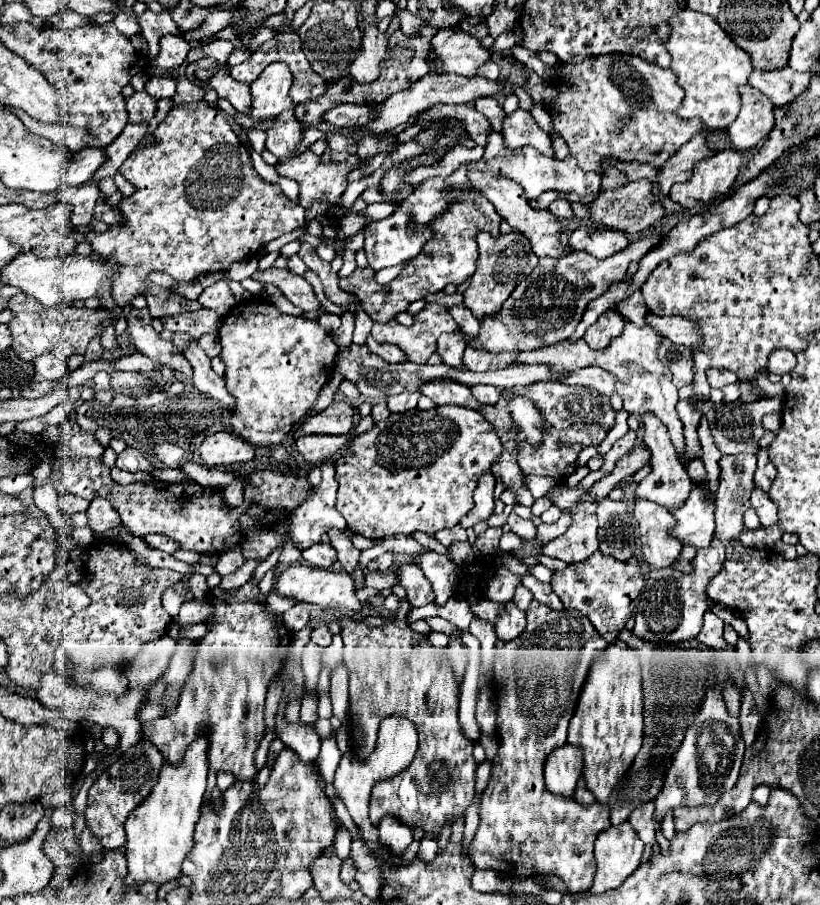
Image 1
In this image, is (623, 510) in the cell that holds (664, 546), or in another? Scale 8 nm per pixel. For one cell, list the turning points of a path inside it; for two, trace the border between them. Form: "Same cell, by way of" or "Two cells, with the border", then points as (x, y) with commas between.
Two cells, with the border (634, 508), (634, 515), (638, 524), (638, 537), (640, 540), (638, 551)

